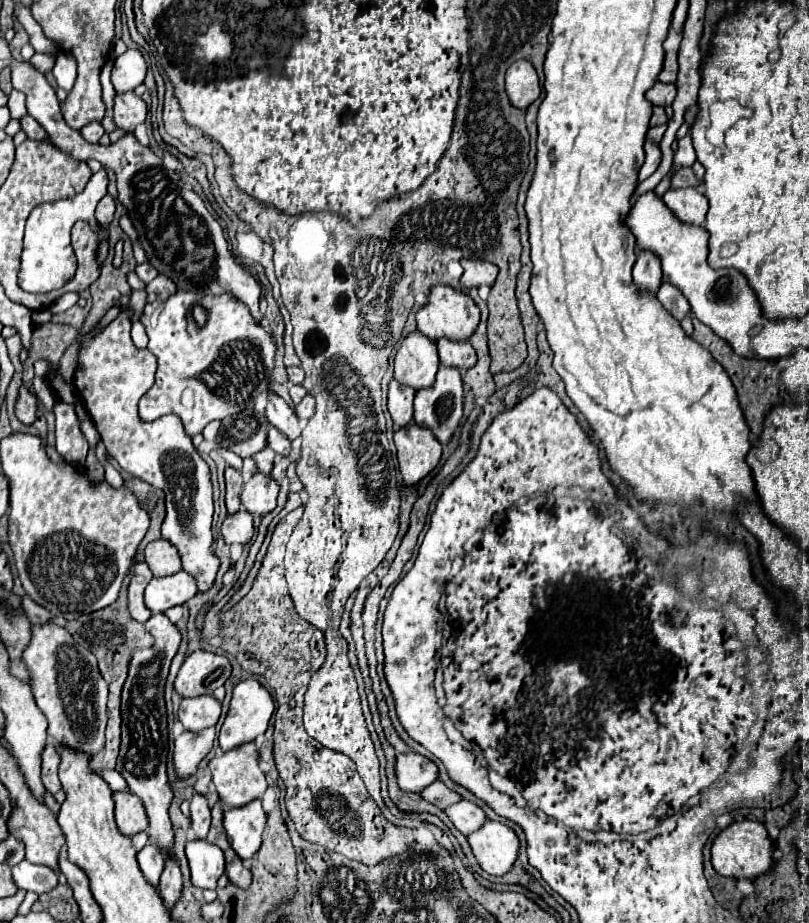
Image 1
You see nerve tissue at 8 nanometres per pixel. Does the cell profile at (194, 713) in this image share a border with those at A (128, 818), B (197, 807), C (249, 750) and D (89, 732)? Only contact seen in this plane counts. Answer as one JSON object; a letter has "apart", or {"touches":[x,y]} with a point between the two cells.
{"A":"apart","B":"apart","C":"apart","D":"apart"}

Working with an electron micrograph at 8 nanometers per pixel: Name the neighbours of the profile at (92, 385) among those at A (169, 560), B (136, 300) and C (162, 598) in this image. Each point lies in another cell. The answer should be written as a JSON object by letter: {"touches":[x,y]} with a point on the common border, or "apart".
{"A":{"touches":[176,549]},"B":{"touches":[126,310]},"C":{"touches":[192,577]}}

